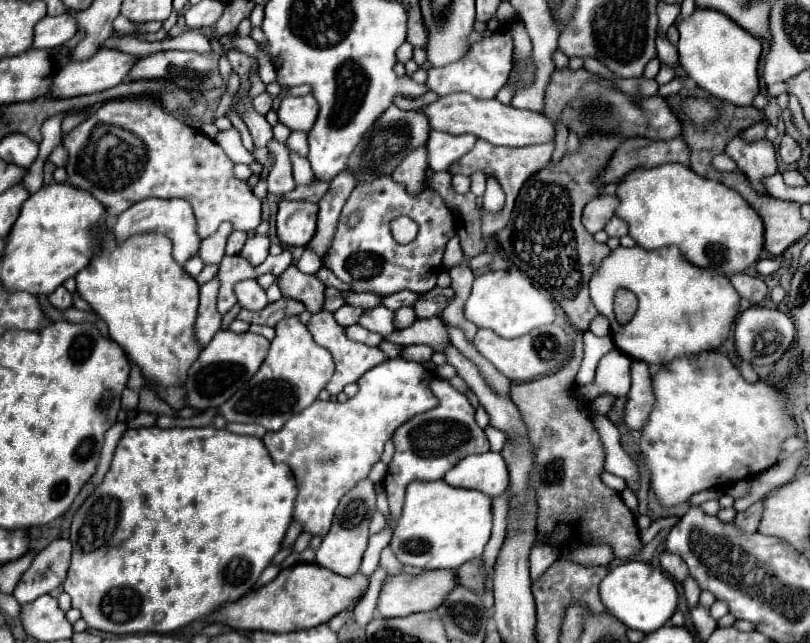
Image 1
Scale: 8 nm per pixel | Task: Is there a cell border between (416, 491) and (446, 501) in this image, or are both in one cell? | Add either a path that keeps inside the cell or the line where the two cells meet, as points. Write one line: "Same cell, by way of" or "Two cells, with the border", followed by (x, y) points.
Same cell, by way of (434, 492)

